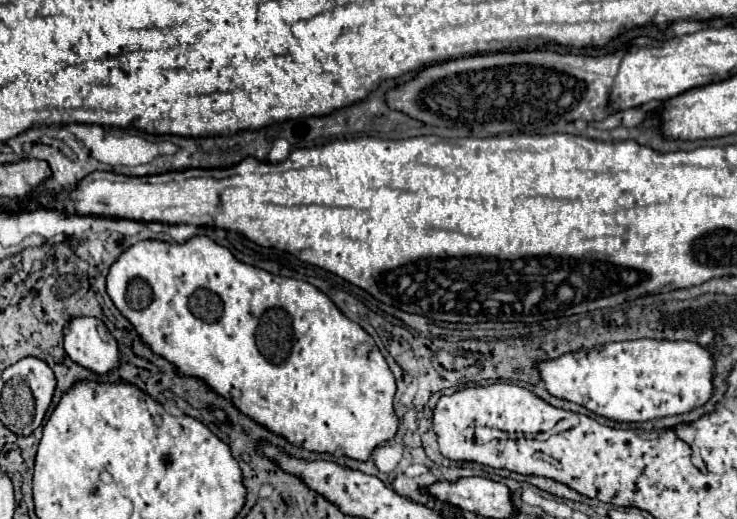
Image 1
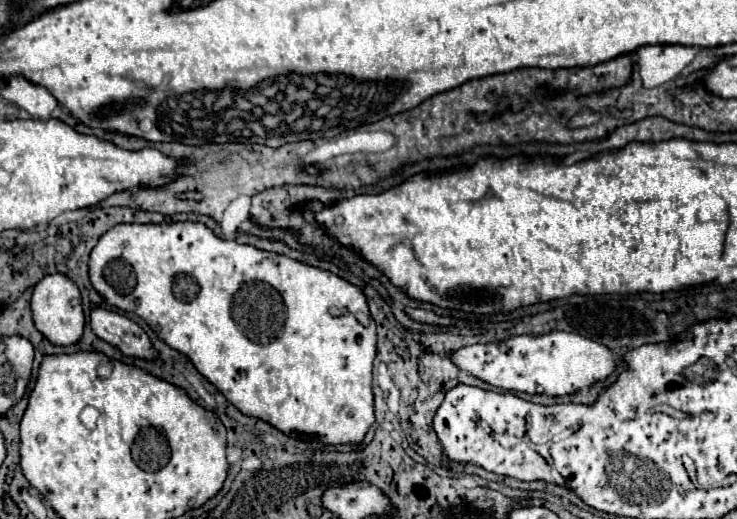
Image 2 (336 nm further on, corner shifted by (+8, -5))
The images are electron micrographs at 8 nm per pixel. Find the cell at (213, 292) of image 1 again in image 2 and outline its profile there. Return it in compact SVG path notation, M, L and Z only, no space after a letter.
M122 223L122 225L112 227L108 233L104 233L100 241L96 243L96 247L92 249L90 283L108 305L120 311L134 311L136 315L140 315L156 331L156 335L162 341L166 341L178 353L186 355L188 361L196 367L196 371L204 375L244 415L262 419L286 435L292 435L292 433L314 435L326 445L362 443L364 435L376 421L374 419L374 395L372 395L372 367L374 367L374 357L376 357L376 325L370 317L366 297L362 295L362 291L328 271L320 271L310 265L302 265L290 257L260 251L250 245L242 245L236 241L224 241L216 237L202 223L164 223L164 225Z

